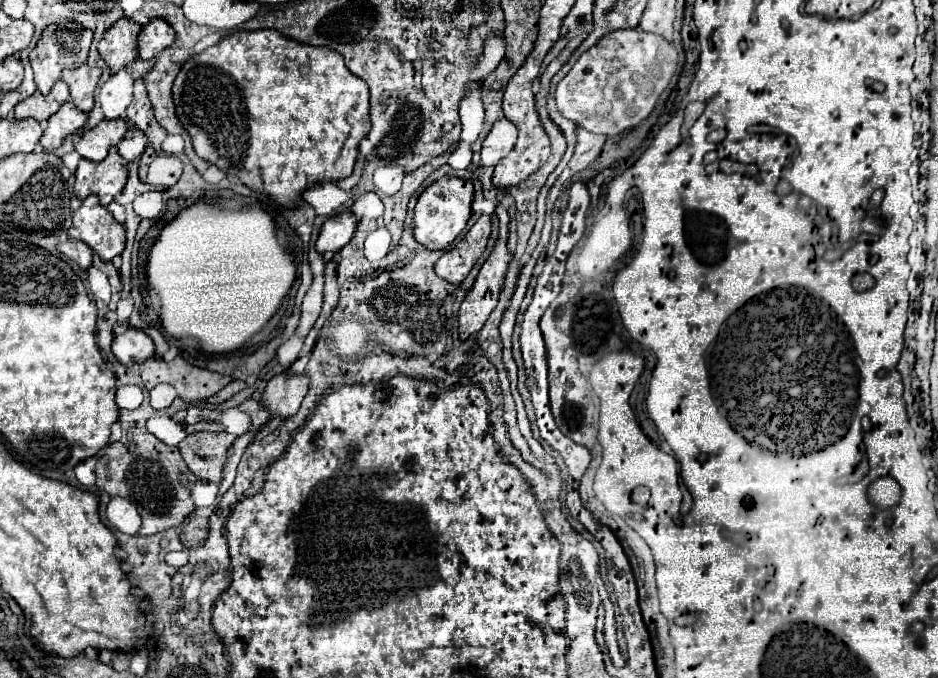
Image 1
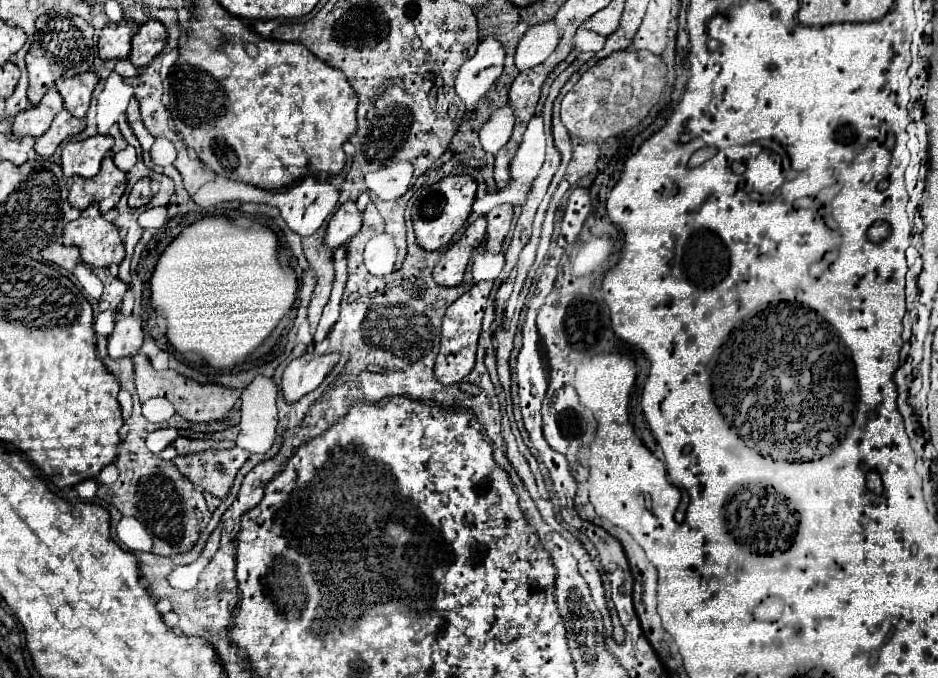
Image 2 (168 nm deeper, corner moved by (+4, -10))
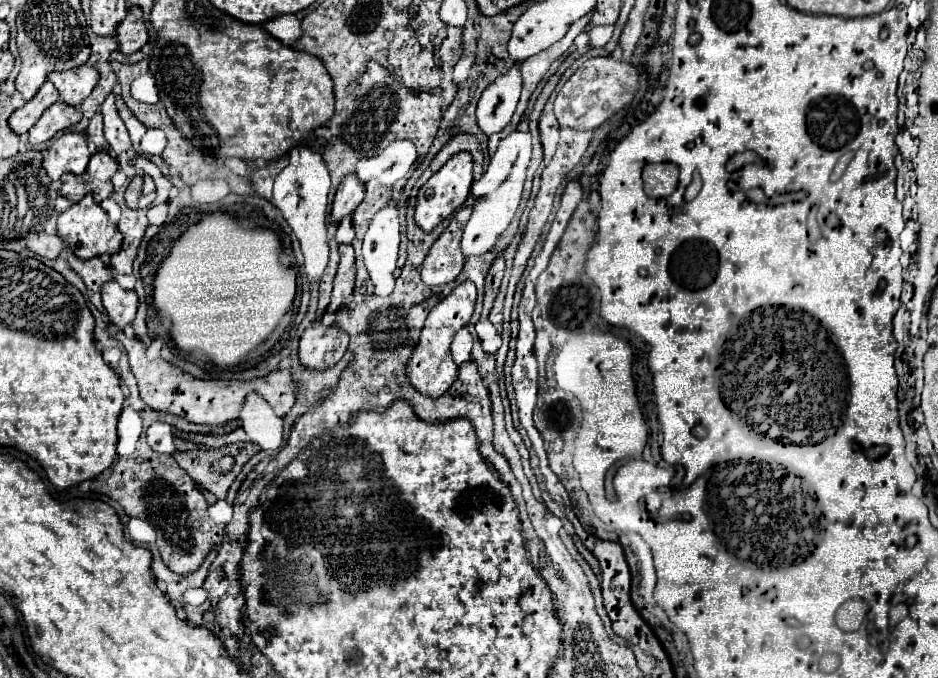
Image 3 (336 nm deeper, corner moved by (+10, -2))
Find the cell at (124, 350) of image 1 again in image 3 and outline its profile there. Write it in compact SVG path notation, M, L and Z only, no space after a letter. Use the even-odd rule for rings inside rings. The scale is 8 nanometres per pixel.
M110 282L110 284L104 284L104 290L102 290L102 304L108 312L108 318L110 318L110 324L122 332L128 324L134 322L136 318L136 310L138 310L138 296L136 292L128 292L124 290L118 282Z

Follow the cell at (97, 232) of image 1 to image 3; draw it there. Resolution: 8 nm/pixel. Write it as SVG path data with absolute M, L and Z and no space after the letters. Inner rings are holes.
M82 198L70 210L66 210L58 216L58 236L82 260L88 260L88 258L100 256L100 254L116 254L122 246L122 234L110 222L108 214L100 208L100 204L94 202L94 198Z

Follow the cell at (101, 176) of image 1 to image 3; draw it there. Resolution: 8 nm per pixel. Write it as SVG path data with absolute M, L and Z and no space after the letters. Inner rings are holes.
M100 150L90 158L88 168L84 174L64 174L62 176L62 188L60 194L68 198L70 202L80 202L86 194L92 194L94 200L100 204L106 200L114 186L112 186L112 176L116 174L118 164L114 158L108 156L108 152Z

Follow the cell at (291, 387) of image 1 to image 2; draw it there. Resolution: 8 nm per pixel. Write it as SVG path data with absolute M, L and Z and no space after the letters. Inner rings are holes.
M304 352L302 356L294 358L282 376L282 392L288 402L296 402L302 396L316 390L322 380L334 370L338 364L340 354L338 352Z

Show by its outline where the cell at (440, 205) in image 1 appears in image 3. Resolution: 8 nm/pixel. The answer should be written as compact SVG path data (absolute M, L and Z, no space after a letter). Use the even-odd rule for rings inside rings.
M460 152L452 156L420 190L416 196L416 224L424 232L432 232L438 224L442 224L450 214L454 214L456 208L460 208L468 194L472 184L472 156L468 152Z

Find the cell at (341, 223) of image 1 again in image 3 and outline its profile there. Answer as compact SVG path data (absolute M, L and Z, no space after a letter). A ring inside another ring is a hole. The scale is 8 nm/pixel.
M350 174L350 178L344 178L344 182L336 190L330 220L340 222L342 218L350 216L360 206L362 198L364 198L364 186L354 174Z

